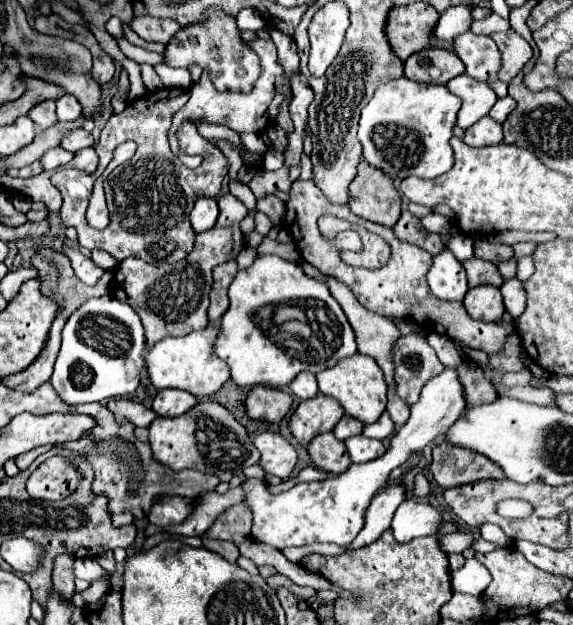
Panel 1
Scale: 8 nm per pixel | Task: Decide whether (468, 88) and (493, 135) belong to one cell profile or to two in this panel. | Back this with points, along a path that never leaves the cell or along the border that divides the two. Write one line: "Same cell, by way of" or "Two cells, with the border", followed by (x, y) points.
Two cells, with the border (465, 130), (472, 127), (472, 125), (474, 125), (474, 123), (477, 123), (480, 119), (482, 119), (482, 117), (488, 116)

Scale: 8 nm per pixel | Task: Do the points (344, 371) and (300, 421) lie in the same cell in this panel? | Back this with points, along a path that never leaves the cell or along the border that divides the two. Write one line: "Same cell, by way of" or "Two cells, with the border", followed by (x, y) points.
Two cells, with the border (319, 392), (323, 393), (324, 395), (329, 395), (334, 399), (337, 399), (340, 402), (340, 405), (342, 405), (342, 407), (344, 408), (345, 414)

